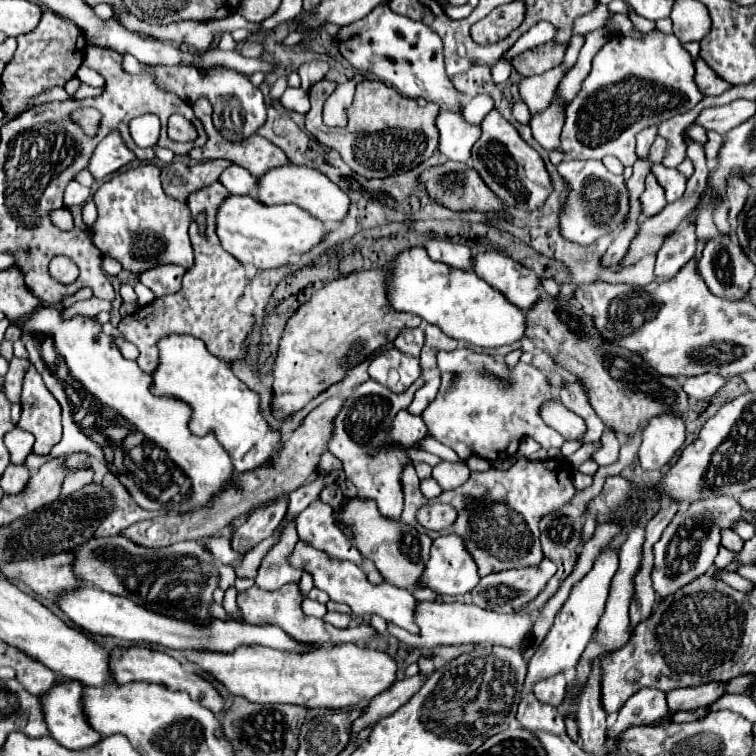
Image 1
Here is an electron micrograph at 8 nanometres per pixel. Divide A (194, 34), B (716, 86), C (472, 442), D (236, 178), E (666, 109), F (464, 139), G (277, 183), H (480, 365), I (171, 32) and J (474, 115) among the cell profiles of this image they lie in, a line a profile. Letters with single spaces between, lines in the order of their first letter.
A I
B
C H
D
E
F
G
J

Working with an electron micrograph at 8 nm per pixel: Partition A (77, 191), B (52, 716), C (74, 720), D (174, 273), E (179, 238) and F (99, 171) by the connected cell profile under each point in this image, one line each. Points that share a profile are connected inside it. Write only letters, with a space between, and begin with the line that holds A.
A
B C
D
E
F

